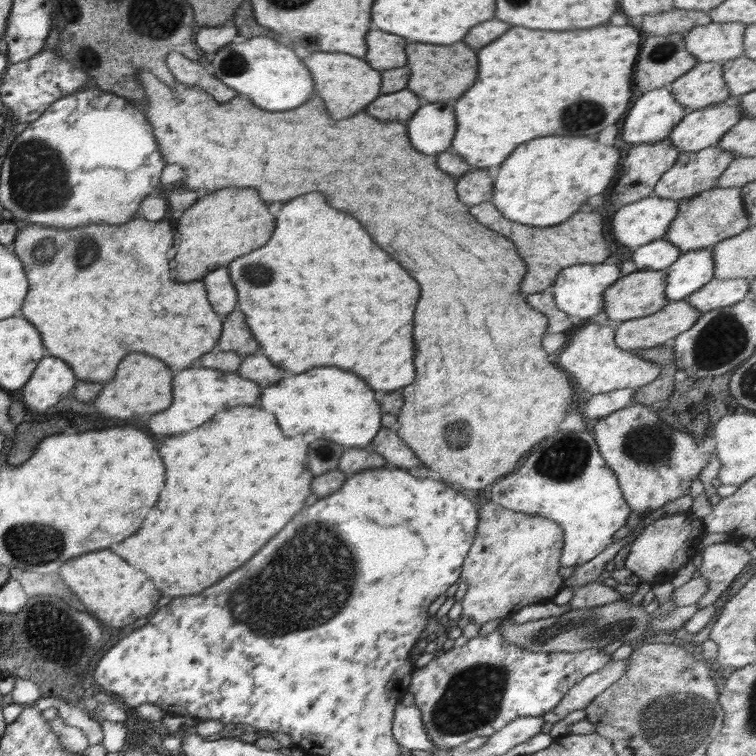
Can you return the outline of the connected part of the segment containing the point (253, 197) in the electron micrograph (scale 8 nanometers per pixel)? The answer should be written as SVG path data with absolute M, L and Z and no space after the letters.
M226 188L200 198L181 214L176 233L179 241L176 272L180 282L200 281L218 267L227 267L238 256L264 246L274 232L274 216L252 188Z

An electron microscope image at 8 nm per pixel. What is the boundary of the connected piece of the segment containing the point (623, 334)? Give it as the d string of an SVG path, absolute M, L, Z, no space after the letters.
M687 299L669 301L657 313L646 315L642 318L622 321L615 330L614 342L622 350L632 351L634 349L647 349L664 344L668 338L677 337L678 334L686 332L700 318L700 309L692 306Z

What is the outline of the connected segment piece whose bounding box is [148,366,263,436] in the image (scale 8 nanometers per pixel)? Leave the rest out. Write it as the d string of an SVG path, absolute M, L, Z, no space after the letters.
M188 368L182 370L174 378L174 402L168 410L154 414L148 422L148 428L154 434L180 434L188 432L192 428L202 426L208 422L214 414L234 408L234 406L248 406L258 400L258 394L262 395L262 388L253 380L244 378L237 373L213 368Z

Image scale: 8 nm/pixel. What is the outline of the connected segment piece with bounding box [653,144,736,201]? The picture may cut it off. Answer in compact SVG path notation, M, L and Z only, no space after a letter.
M718 144L696 152L682 151L678 155L678 160L674 163L674 166L662 174L660 180L655 184L653 194L679 201L711 190L714 186L717 186L718 178L735 157L734 153L725 151Z

